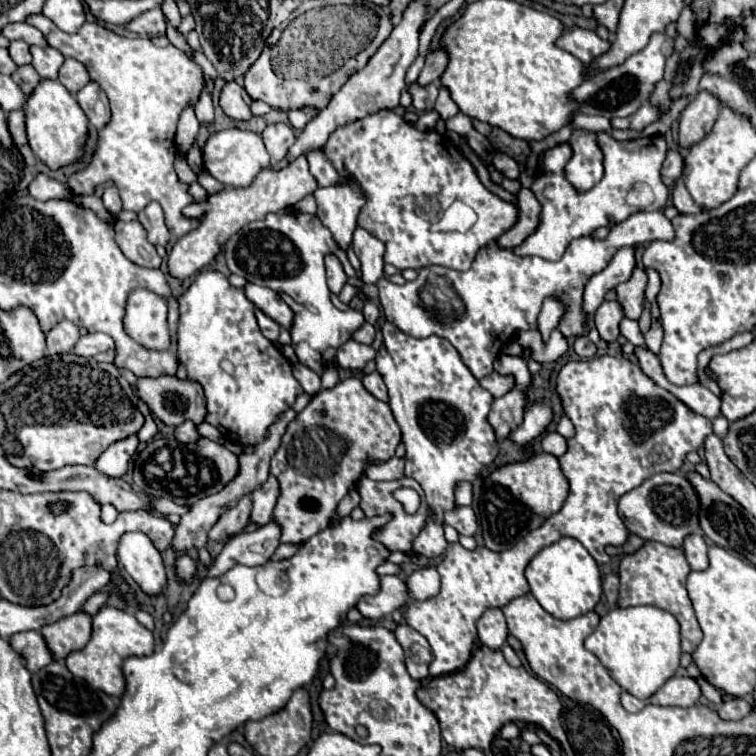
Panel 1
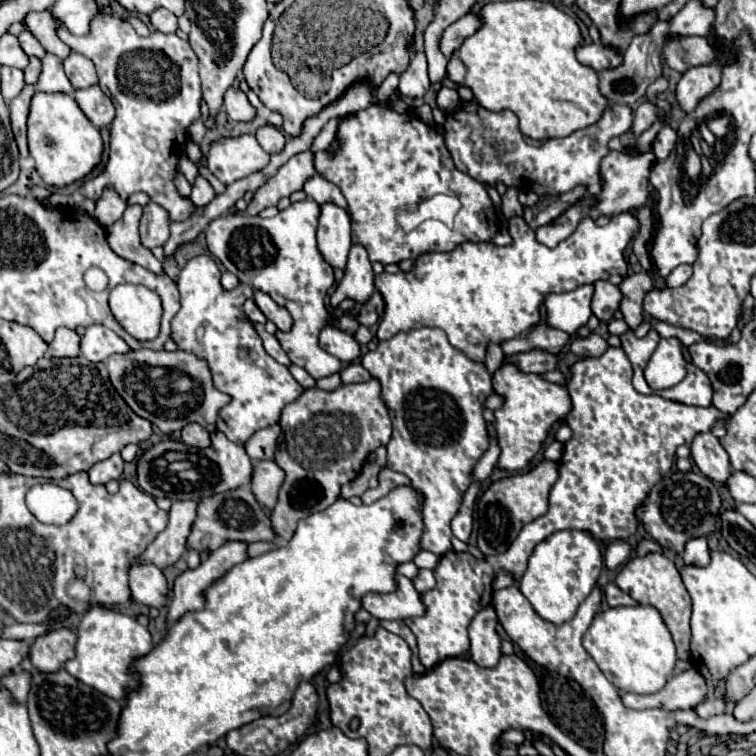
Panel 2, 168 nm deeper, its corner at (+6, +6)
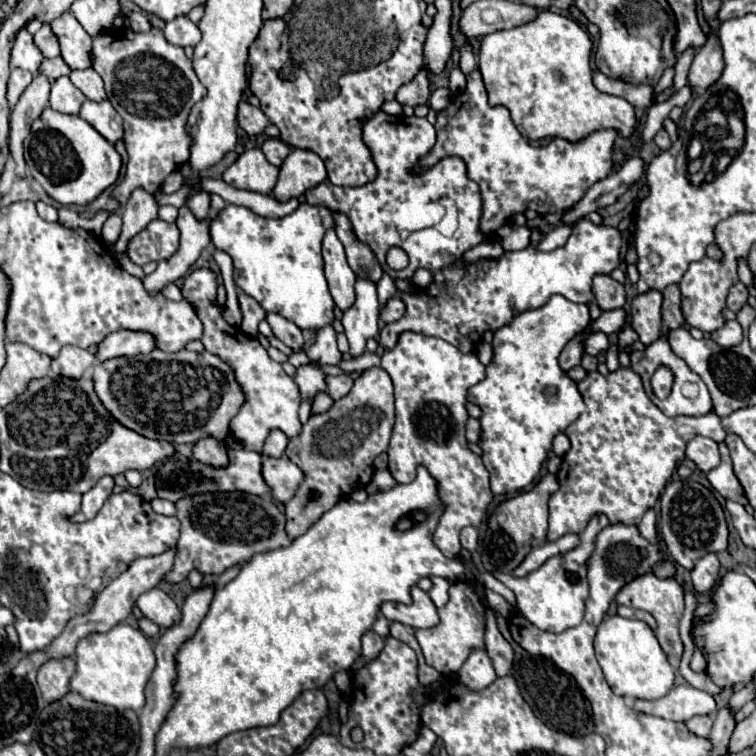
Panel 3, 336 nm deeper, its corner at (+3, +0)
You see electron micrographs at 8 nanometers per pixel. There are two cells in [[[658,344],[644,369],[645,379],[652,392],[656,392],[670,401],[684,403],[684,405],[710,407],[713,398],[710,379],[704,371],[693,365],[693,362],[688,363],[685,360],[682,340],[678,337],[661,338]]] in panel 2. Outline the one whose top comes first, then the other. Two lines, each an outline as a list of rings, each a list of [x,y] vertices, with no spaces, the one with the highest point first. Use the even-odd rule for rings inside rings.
[[[678,337],[661,338],[645,367],[645,379],[652,392],[680,383],[686,376],[688,362],[683,357],[682,340]]]
[[[689,362],[685,378],[673,387],[660,389],[658,394],[670,401],[707,408],[712,405],[713,388],[707,374]]]

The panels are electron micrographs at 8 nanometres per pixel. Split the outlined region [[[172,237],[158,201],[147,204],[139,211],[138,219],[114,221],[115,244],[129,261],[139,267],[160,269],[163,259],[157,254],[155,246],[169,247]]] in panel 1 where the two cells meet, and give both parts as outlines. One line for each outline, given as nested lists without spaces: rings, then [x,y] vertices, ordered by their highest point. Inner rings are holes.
[[[158,201],[147,204],[142,211],[139,211],[138,221],[143,224],[149,243],[153,246],[169,247],[173,236],[167,228],[164,211]]]
[[[115,219],[114,240],[123,255],[135,265],[148,269],[162,267],[163,259],[157,254],[155,246],[147,240],[147,233],[138,219],[128,222]]]

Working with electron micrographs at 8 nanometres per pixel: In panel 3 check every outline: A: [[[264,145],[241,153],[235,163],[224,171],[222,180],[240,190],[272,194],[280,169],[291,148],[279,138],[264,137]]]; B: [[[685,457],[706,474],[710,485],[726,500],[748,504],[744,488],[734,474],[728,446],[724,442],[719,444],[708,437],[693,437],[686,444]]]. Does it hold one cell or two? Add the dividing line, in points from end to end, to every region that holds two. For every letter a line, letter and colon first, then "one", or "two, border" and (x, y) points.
A: two, border (259, 145), (263, 155), (278, 167)
B: two, border (719, 444), (720, 462), (706, 474)

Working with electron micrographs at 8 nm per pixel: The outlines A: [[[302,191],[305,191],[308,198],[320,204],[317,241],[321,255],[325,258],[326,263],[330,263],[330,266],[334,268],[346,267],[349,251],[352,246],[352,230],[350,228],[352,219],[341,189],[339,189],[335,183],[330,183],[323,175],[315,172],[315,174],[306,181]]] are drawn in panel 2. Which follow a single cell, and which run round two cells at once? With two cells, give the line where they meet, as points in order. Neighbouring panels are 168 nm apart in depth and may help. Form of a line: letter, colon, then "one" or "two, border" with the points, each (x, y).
A: two, border (320, 204), (330, 201), (347, 208)

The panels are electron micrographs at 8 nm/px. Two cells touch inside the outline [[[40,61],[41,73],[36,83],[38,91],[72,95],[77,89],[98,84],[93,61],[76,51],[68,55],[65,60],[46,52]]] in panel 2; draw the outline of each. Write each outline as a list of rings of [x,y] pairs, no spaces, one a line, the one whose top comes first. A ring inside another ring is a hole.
[[[73,51],[64,63],[64,72],[74,89],[82,89],[98,84],[95,65],[91,59]]]
[[[46,52],[41,61],[41,73],[36,83],[36,90],[44,93],[63,92],[72,95],[73,88],[64,72],[64,63],[57,55]]]

